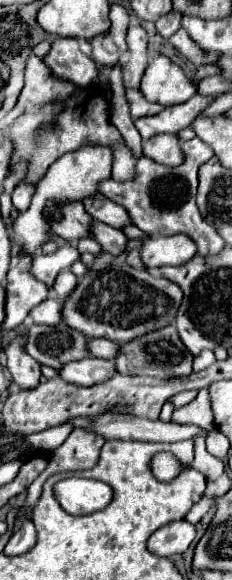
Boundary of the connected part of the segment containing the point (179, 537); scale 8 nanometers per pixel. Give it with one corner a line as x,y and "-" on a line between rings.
186,520
170,522
170,524
158,528
148,538
148,550
156,556
182,554
190,546
194,536
196,536
196,532
194,532
194,526
190,522
186,522

